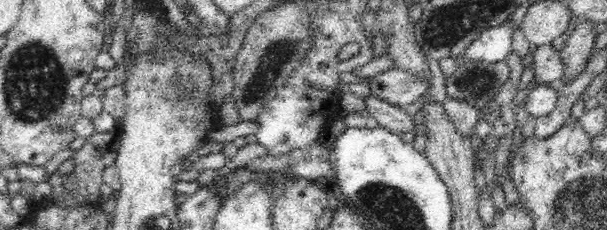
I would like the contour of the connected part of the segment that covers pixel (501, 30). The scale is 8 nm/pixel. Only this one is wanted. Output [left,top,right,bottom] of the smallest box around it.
[459,24,512,63]

